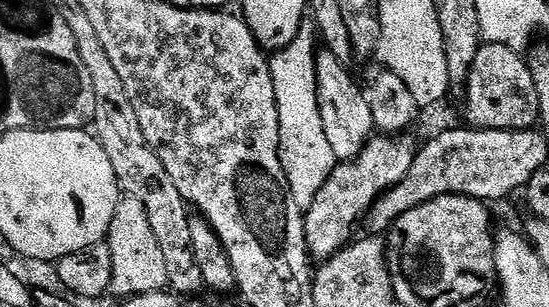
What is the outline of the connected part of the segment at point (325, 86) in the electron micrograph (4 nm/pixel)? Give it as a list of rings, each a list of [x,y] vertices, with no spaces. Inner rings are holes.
[[[322,48],[317,54],[315,63],[315,79],[317,80],[317,98],[319,99],[319,115],[323,123],[323,135],[327,135],[327,143],[337,156],[338,162],[353,161],[363,151],[363,147],[375,135],[371,108],[366,97],[366,90],[357,86],[350,70],[333,52]]]

